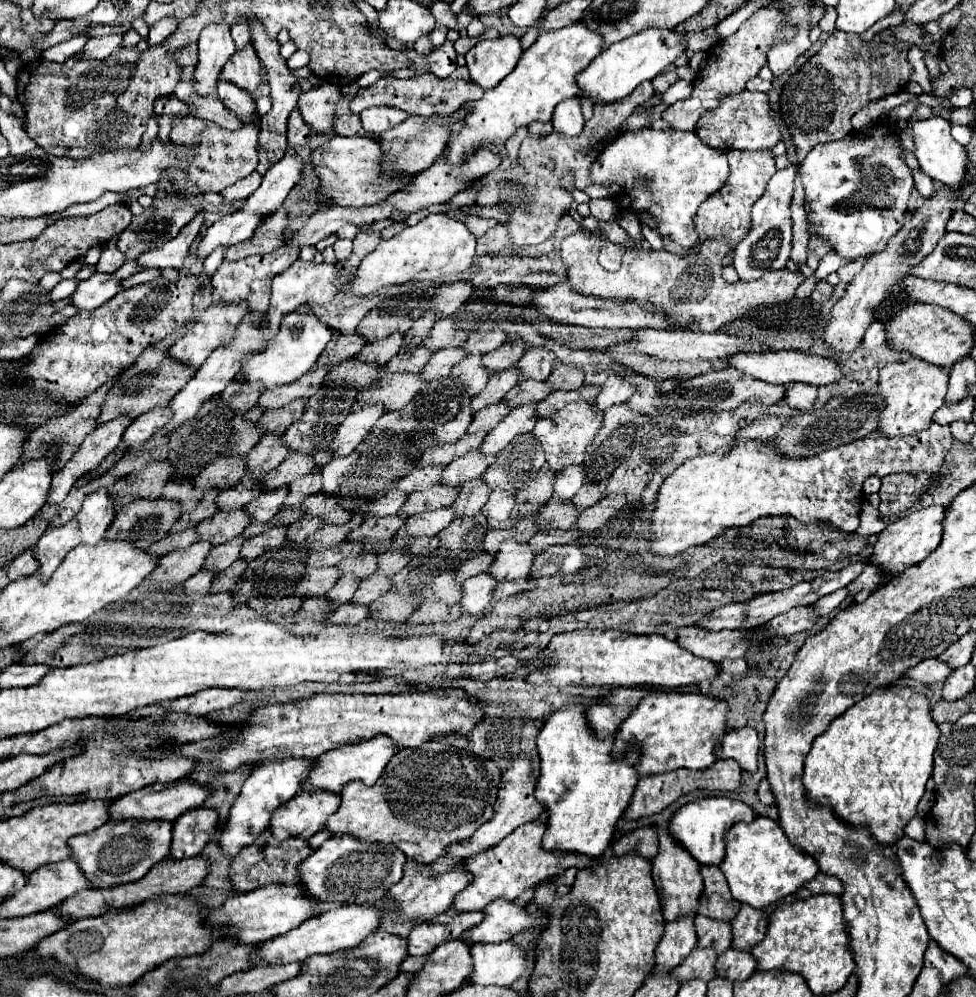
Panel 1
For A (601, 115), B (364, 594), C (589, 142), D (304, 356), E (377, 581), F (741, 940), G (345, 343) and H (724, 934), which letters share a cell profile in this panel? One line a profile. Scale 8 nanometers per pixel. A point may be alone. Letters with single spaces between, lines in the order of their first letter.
A C
B E
D
F
G
H

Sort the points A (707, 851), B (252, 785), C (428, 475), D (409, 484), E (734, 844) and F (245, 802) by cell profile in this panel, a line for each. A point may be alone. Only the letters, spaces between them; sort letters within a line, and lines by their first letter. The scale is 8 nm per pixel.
A
B F
C D
E

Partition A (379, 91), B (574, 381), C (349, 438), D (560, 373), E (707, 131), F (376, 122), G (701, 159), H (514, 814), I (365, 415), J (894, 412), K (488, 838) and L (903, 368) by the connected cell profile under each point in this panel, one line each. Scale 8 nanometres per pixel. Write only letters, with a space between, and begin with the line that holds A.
A
B D
C I
E
F
G
H K
J L

